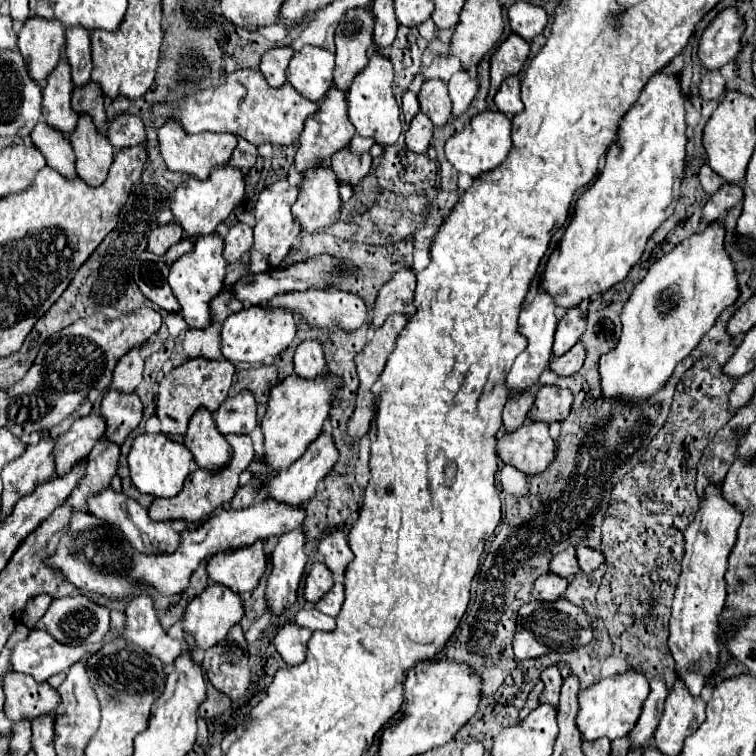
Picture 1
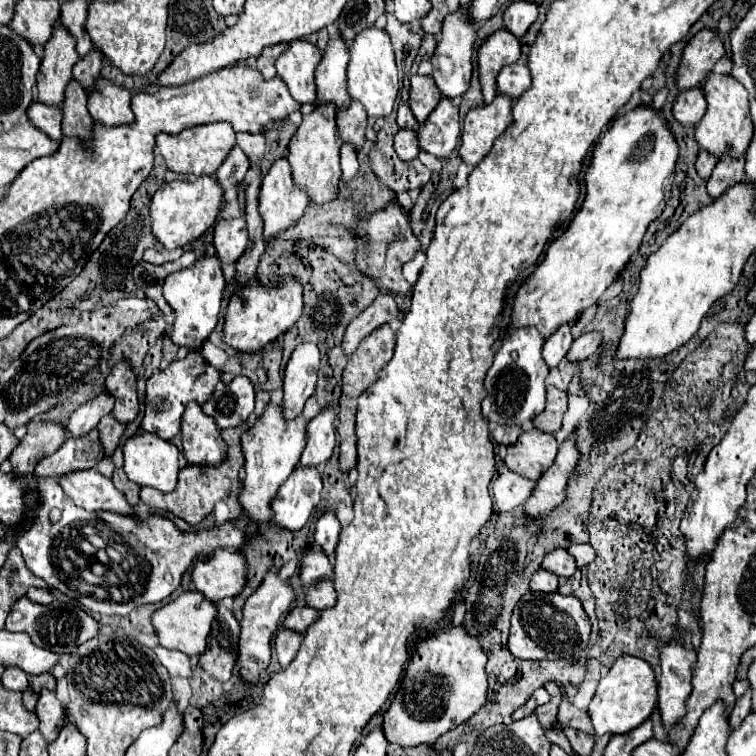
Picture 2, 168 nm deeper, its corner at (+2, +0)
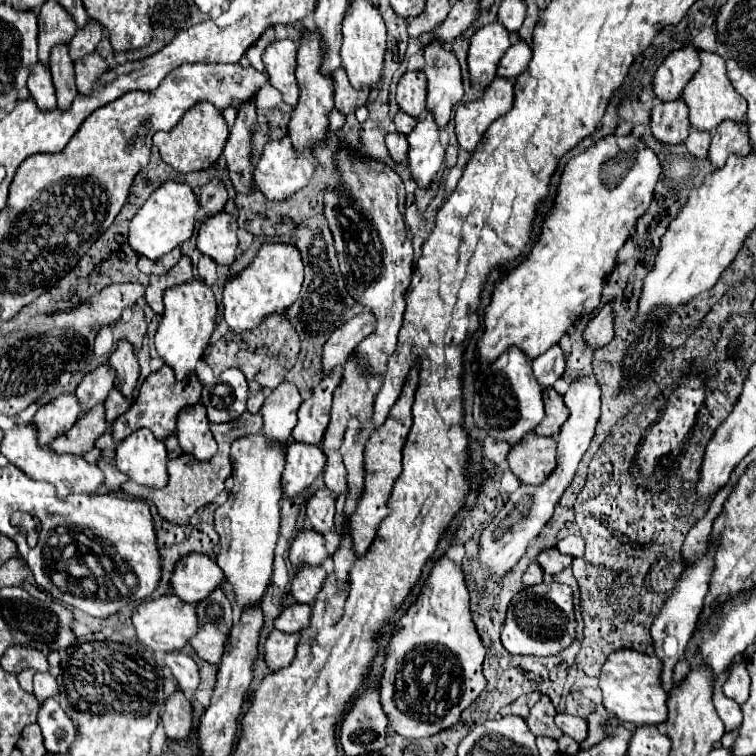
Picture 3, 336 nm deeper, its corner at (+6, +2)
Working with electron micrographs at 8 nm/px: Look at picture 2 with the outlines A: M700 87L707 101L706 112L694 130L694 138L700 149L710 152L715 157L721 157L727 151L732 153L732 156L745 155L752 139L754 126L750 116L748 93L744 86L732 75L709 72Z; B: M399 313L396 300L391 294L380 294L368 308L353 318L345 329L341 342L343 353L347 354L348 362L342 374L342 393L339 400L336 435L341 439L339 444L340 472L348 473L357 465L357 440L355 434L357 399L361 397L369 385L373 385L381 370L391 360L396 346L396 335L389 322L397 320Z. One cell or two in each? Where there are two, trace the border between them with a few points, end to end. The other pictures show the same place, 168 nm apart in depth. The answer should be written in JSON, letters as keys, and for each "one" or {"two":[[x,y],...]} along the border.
{"A":"one","B":{"two":[[388,324],[384,323],[373,329],[347,356]]}}

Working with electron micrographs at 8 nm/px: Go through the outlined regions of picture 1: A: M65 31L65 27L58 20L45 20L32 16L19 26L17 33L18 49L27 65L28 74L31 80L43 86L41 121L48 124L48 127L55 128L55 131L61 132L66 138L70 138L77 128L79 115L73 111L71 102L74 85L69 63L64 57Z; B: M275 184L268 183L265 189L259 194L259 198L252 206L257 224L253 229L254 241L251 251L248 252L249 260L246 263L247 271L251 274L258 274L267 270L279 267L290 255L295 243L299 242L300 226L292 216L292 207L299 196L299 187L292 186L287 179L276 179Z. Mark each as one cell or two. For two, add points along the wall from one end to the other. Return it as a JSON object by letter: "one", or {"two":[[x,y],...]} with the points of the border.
{"A":{"two":[[63,57],[46,77],[43,85]]},"B":"one"}

